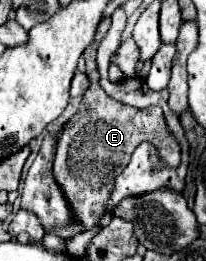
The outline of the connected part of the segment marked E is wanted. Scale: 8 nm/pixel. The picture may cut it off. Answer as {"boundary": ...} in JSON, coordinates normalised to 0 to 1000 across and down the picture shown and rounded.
{"boundary":[[[510,61],[471,107],[461,161],[403,199],[442,330],[403,360],[383,429],[316,467],[316,483],[286,513],[277,605],[267,605],[267,690],[306,720],[316,759],[335,766],[335,782],[364,812],[364,835],[374,835],[364,866],[286,874],[257,889],[296,912],[335,912],[335,904],[364,904],[374,889],[413,889],[413,881],[451,874],[490,843],[490,828],[519,820],[519,766],[539,759],[558,674],[578,659],[597,659],[597,644],[626,628],[636,590],[655,582],[675,544],[704,544],[704,536],[743,544],[820,636],[859,636],[869,598],[879,598],[869,544],[830,513],[830,498],[801,467],[791,421],[772,406],[733,406],[704,421],[607,406],[587,391],[539,383],[500,352],[500,337],[481,337],[481,276],[471,276],[461,215],[471,215],[471,184],[490,169],[490,153],[510,146],[529,107],[539,107],[539,61]]]}

